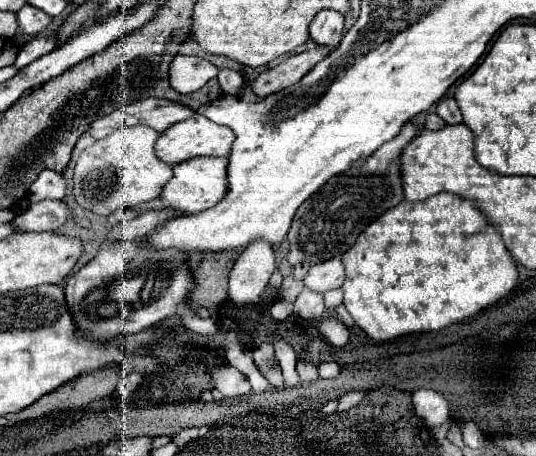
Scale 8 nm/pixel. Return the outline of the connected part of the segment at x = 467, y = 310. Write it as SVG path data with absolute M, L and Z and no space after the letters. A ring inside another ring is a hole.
M437 193L425 201L403 201L395 207L391 207L391 211L385 211L379 219L375 219L367 231L363 231L363 235L359 235L359 239L355 241L355 245L345 251L343 255L343 265L345 265L345 283L343 283L343 293L345 293L345 299L343 299L343 305L347 307L347 311L351 313L351 317L355 319L355 323L373 339L373 341L391 341L395 337L401 337L401 335L409 335L409 333L421 333L421 331L439 331L443 327L449 327L457 321L463 321L467 317L473 317L475 313L495 305L497 301L501 301L517 283L517 277L519 277L519 271L517 271L517 265L509 253L509 249L505 247L503 243L503 237L499 233L499 229L495 225L489 223L489 219L479 211L479 207L469 201L469 199L463 199L459 195L453 195L453 193Z

